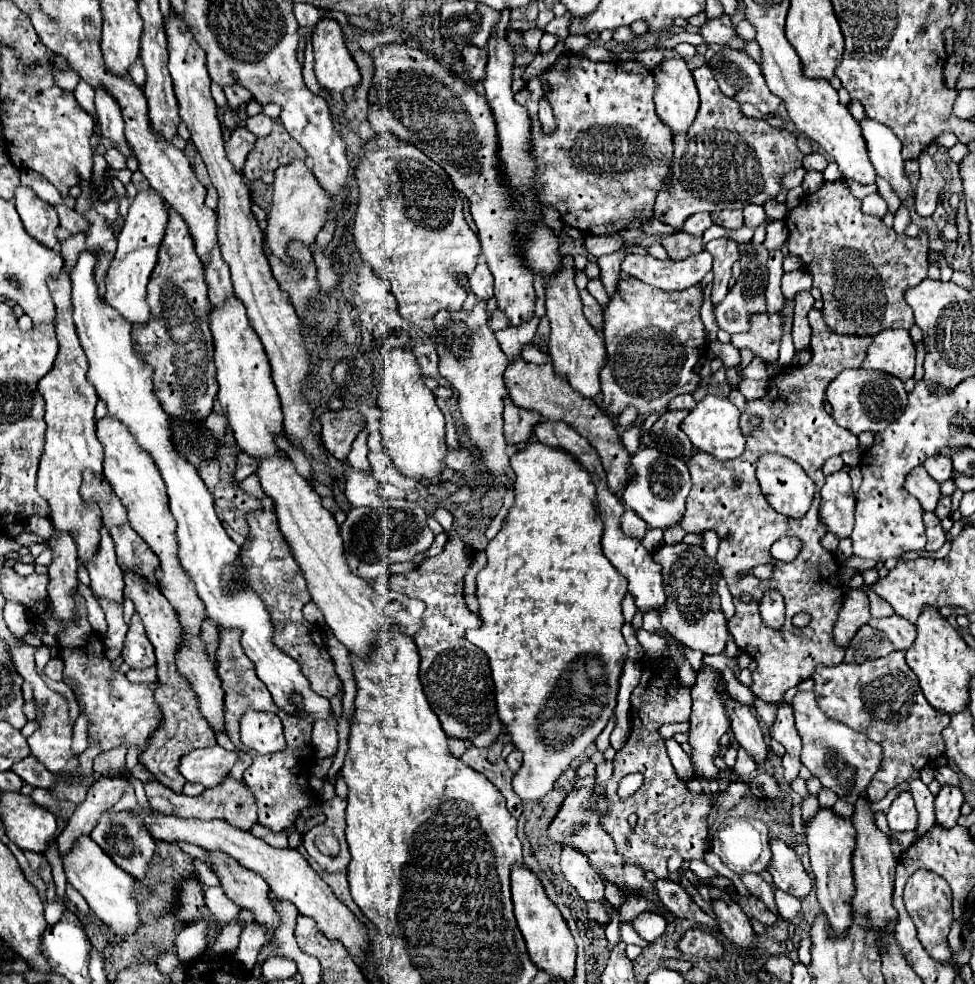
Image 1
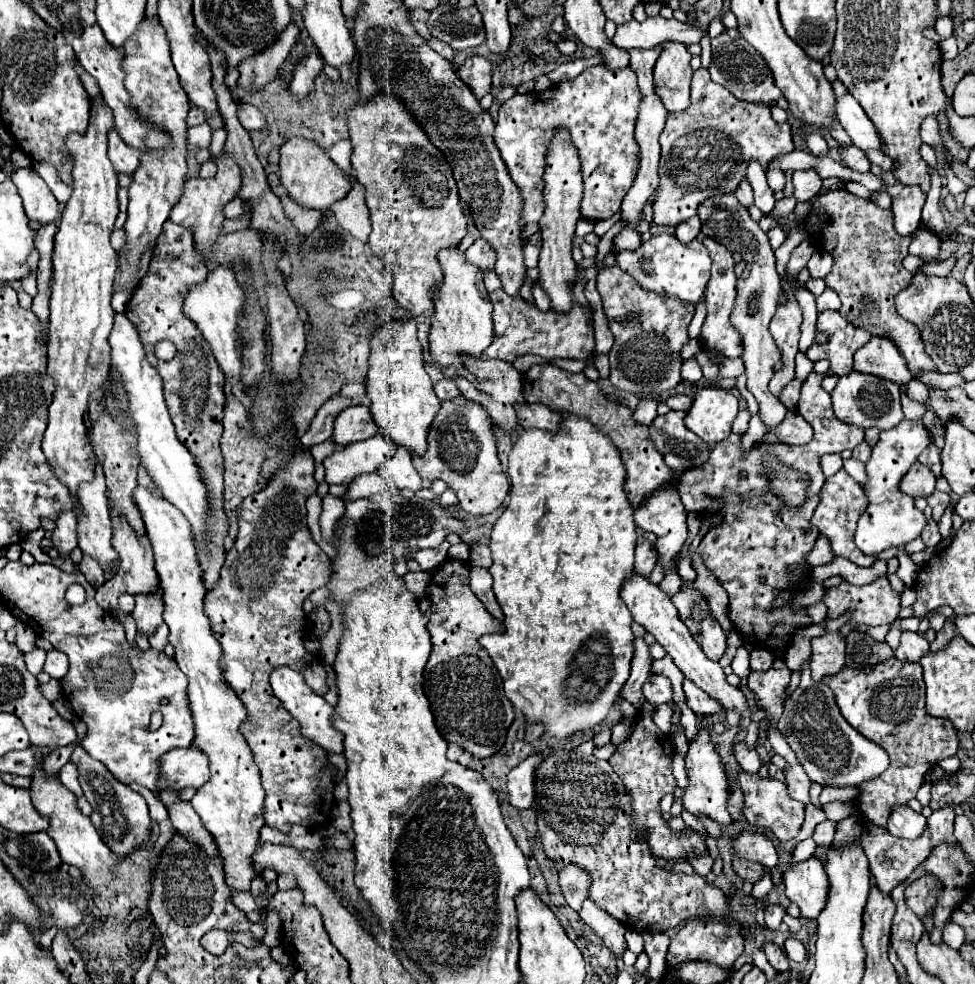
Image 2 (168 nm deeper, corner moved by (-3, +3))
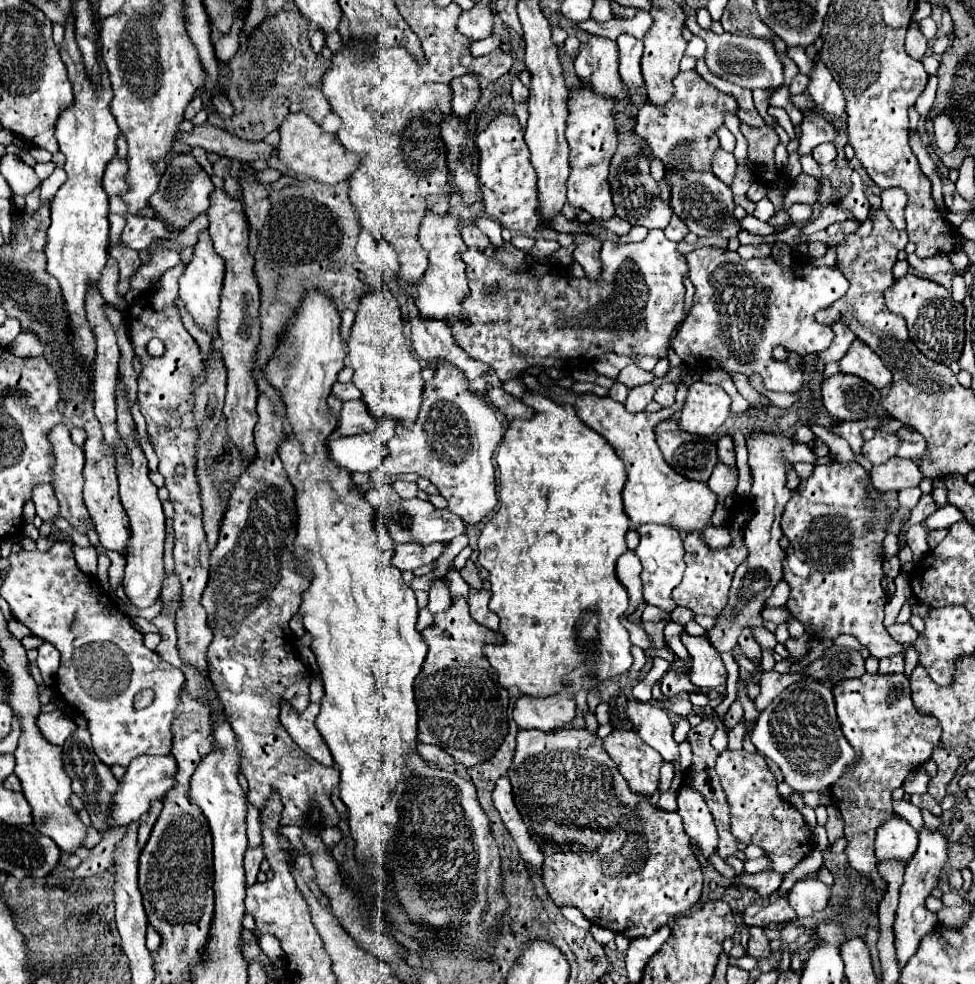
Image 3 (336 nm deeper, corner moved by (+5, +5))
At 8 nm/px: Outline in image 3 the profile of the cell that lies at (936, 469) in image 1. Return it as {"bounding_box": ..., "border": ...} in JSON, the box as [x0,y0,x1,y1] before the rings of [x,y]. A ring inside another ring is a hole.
{"bounding_box":[897,433,927,459],"border":[[[905,433],[901,447],[897,449],[897,457],[907,457],[907,459],[919,459],[927,449],[925,439],[919,433]]]}

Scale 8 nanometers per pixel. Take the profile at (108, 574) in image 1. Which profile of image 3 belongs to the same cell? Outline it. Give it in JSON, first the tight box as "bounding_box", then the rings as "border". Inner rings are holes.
{"bounding_box":[47,425,93,533],"border":[[[55,425],[47,433],[47,439],[49,439],[51,447],[53,447],[53,457],[55,457],[55,465],[53,465],[53,491],[55,491],[55,497],[59,501],[59,513],[75,529],[79,529],[81,533],[87,533],[89,529],[93,529],[93,521],[91,521],[89,511],[85,509],[83,497],[81,497],[81,489],[83,489],[83,463],[85,463],[83,449],[73,445],[67,425]]]}

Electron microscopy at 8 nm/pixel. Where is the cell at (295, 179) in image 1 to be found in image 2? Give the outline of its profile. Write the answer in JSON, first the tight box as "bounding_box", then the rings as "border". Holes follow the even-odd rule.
{"bounding_box":[279,137,351,211],"border":[[[293,137],[285,145],[281,145],[279,151],[281,151],[281,161],[279,161],[281,185],[287,189],[287,195],[301,207],[325,211],[349,193],[351,183],[345,179],[343,171],[327,157],[327,153],[317,143]]]}

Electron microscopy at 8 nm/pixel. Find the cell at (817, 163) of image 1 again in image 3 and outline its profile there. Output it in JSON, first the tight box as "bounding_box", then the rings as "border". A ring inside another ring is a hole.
{"bounding_box":[711,147,737,185],"border":[[[719,147],[711,159],[711,171],[715,173],[715,177],[719,177],[725,185],[731,185],[735,169],[737,169],[737,163],[735,163],[733,153],[727,153]]]}

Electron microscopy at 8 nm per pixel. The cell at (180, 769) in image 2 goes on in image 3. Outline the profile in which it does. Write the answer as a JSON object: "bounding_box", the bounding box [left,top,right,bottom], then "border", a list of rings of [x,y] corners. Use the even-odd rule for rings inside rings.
{"bounding_box":[109,755,177,827],"border":[[[141,755],[129,763],[123,779],[119,781],[117,791],[111,797],[109,803],[109,827],[123,827],[129,825],[131,821],[137,821],[143,813],[149,811],[153,799],[163,799],[169,789],[173,789],[173,775],[177,773],[177,763],[171,755],[163,757],[151,757],[151,755]]]}

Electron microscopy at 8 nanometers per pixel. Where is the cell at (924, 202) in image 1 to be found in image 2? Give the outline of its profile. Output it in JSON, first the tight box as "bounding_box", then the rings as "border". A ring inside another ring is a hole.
{"bounding_box":[893,185,927,235],"border":[[[907,185],[897,197],[893,197],[893,215],[899,235],[911,235],[921,225],[921,209],[927,195],[917,185]]]}

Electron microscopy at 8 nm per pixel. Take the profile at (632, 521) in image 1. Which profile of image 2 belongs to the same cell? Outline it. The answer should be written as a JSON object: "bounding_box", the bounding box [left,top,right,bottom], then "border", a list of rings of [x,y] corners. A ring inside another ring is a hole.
{"bounding_box":[635,535,657,575],"border":[[[639,535],[635,549],[635,571],[641,575],[651,575],[655,563],[657,563],[655,547],[643,535]]]}

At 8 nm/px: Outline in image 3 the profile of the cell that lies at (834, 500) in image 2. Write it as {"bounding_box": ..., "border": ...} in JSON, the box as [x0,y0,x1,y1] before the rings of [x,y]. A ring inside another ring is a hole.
{"bounding_box":[781,461,905,661],"border":[[[833,461],[829,465],[815,465],[813,473],[793,493],[781,515],[783,535],[791,543],[791,547],[787,549],[783,581],[787,581],[791,589],[787,607],[791,615],[803,623],[805,633],[811,635],[811,639],[823,641],[847,633],[857,637],[859,643],[869,649],[871,657],[881,661],[885,657],[905,655],[905,647],[897,643],[883,625],[883,607],[887,603],[887,595],[881,587],[881,565],[885,559],[883,541],[887,535],[887,527],[899,509],[899,501],[895,491],[887,491],[881,493],[878,503],[869,505],[865,499],[869,496],[867,487],[870,483],[871,477],[867,469],[863,469],[859,463]]]}

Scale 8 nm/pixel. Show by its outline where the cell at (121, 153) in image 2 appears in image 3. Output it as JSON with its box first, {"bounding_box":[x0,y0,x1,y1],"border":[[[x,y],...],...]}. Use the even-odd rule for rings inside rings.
{"bounding_box":[103,159,129,197],"border":[[[113,159],[107,169],[105,169],[105,177],[103,177],[103,189],[109,197],[113,195],[119,195],[123,197],[127,191],[129,191],[129,185],[127,185],[127,161],[125,159]]]}

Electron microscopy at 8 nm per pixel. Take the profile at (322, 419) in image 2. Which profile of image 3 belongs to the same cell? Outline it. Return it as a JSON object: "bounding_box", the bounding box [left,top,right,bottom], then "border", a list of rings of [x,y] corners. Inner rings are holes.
{"bounding_box":[331,383,361,401],"border":[[[335,383],[331,393],[335,397],[343,399],[343,401],[347,401],[347,399],[361,399],[361,391],[353,383]]]}

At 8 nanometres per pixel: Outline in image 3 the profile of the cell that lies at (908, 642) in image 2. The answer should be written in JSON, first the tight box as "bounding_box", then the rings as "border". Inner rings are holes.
{"bounding_box":[879,657,903,673],"border":[[[889,657],[885,661],[879,661],[879,673],[903,673],[903,657]]]}

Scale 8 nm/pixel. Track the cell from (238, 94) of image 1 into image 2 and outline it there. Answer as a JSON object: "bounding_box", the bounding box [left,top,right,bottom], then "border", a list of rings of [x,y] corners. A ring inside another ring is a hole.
{"bounding_box":[237,25,299,91],"border":[[[295,25],[287,27],[277,47],[269,47],[269,51],[263,51],[261,55],[253,55],[253,59],[245,59],[245,63],[241,63],[239,67],[237,87],[243,91],[261,91],[267,83],[271,83],[277,77],[279,67],[287,59],[291,47],[295,45],[297,35],[299,29]]]}

